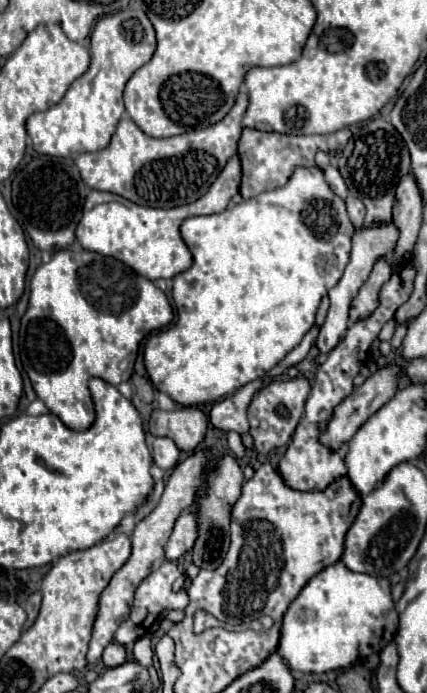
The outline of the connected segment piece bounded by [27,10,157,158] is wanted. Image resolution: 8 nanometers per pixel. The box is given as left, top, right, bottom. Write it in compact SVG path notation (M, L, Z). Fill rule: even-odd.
M121 10L121 12L117 12L117 16L111 14L111 16L101 18L91 32L91 66L89 66L89 70L71 84L71 88L67 90L65 98L59 104L51 106L45 112L37 112L37 114L29 116L27 134L31 134L33 148L39 154L47 154L47 156L55 156L55 158L67 158L71 154L97 152L97 150L105 148L125 112L123 88L125 88L127 80L133 76L133 72L151 60L155 46L157 46L155 30L143 10Z

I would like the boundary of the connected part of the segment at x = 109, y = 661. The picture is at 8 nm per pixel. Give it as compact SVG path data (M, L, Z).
M111 642L111 644L105 648L105 652L103 652L103 662L105 662L105 666L109 666L109 668L115 668L115 666L123 664L125 660L127 660L125 648L123 648L119 642Z

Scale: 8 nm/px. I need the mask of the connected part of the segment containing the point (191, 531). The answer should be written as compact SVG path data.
M185 512L177 518L173 534L165 546L165 554L167 560L177 560L181 558L185 552L189 552L195 544L199 536L199 522L197 522L197 514L195 512Z

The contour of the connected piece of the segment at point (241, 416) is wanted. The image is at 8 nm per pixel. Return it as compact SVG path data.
M255 380L247 386L243 386L241 390L237 390L233 396L217 402L211 410L211 422L215 428L221 430L235 430L241 436L249 432L249 422L247 422L247 406L255 394L255 390L259 390L261 380Z

